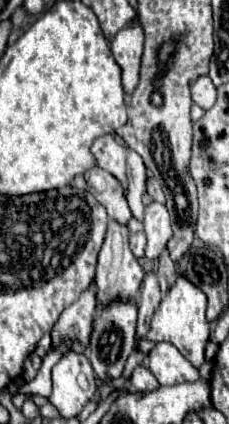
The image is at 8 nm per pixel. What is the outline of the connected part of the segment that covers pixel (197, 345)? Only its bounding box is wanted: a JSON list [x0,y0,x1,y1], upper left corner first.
[145,277,211,369]

